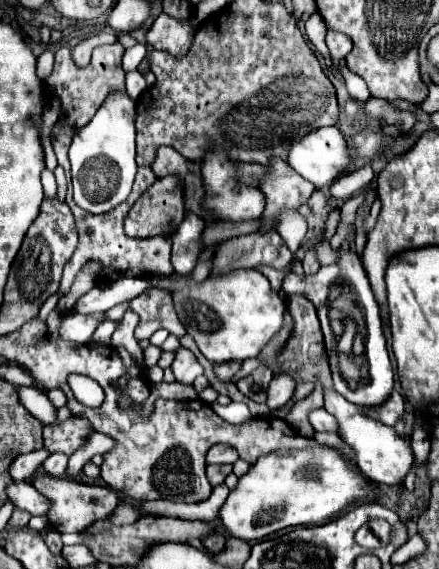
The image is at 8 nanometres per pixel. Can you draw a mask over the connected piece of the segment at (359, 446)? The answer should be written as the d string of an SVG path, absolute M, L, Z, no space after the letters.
M334 389L324 391L324 409L338 419L340 437L356 451L356 465L368 479L384 485L398 485L406 479L412 467L414 455L412 455L410 443L404 437L400 437L394 427L386 427L384 423L362 415L354 403L348 403Z

